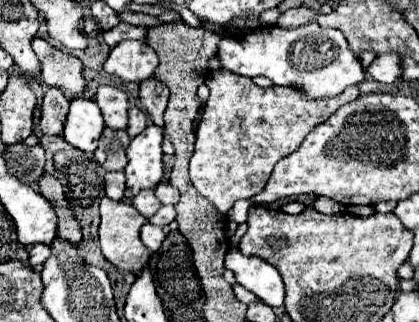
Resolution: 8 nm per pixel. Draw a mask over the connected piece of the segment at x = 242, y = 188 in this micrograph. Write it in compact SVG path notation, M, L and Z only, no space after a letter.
M227 69L209 73L205 85L211 91L197 127L195 151L189 161L191 183L219 213L227 213L235 201L249 199L265 187L279 159L297 151L303 139L319 123L325 123L333 111L359 97L357 87L345 89L337 97L309 101L293 87L257 87L253 79Z

